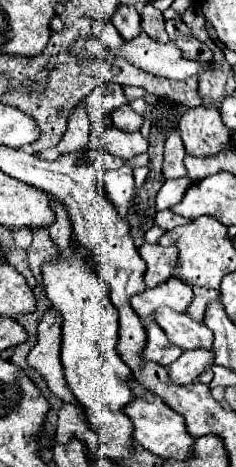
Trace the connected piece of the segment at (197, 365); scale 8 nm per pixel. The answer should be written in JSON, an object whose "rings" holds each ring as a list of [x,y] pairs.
{"rings":[[[208,349],[184,351],[172,365],[168,365],[168,375],[178,385],[188,385],[214,363],[214,355]]]}

